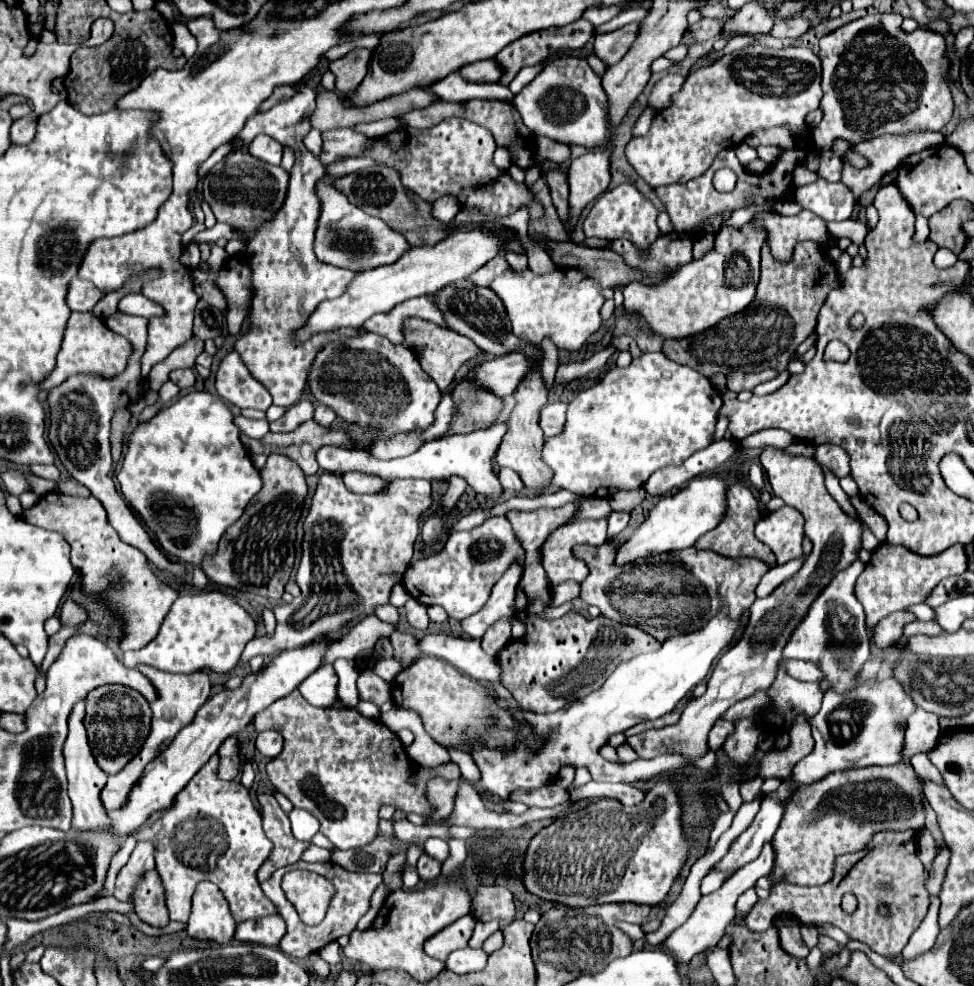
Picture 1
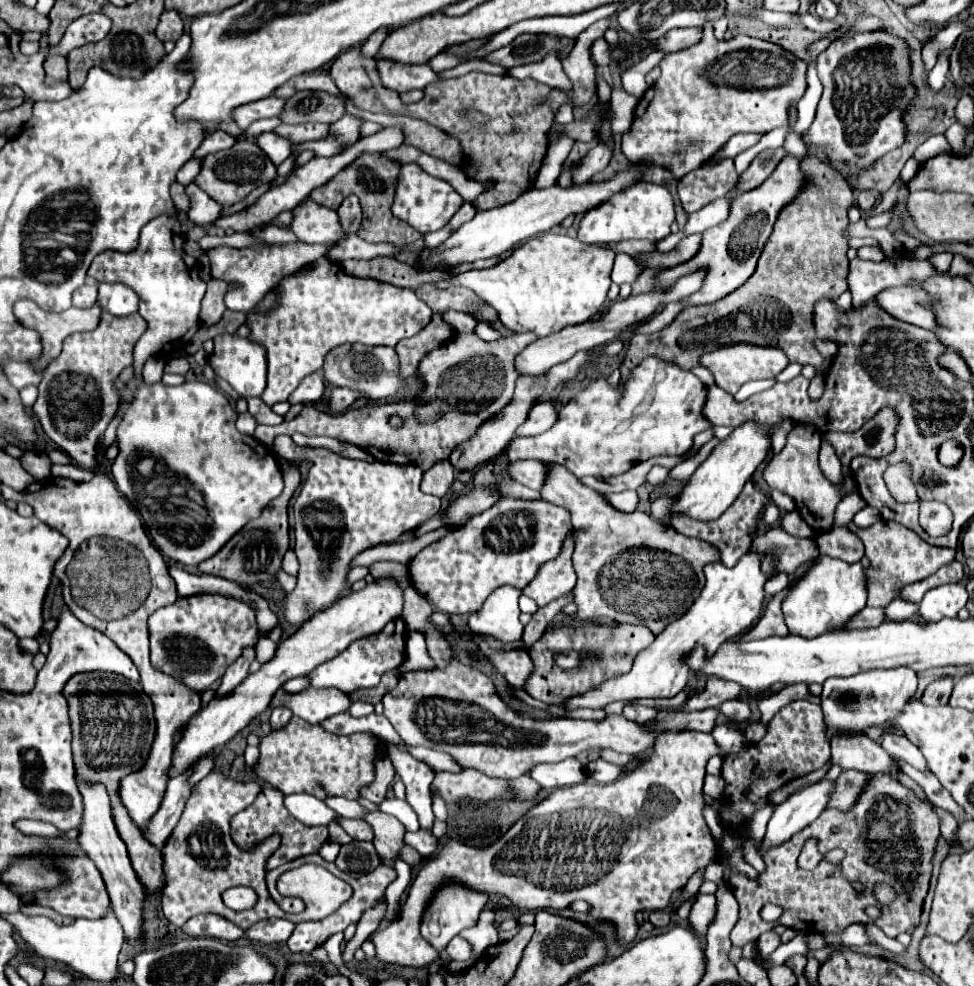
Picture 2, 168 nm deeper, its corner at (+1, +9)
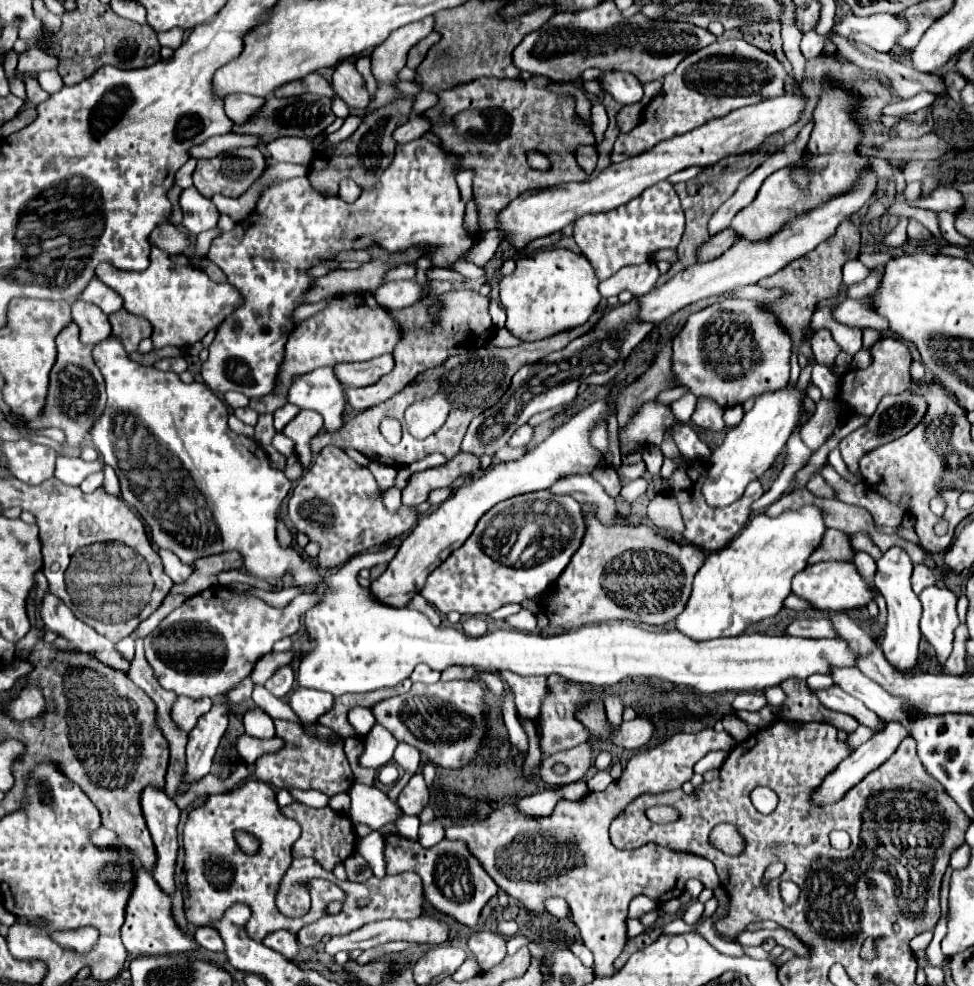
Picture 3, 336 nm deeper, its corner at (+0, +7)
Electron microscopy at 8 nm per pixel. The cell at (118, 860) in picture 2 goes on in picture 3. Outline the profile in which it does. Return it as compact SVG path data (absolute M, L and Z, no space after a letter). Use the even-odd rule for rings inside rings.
M144 869L136 871L136 889L132 891L132 901L128 901L126 923L122 925L122 943L128 949L130 959L198 951L198 943L178 927L172 915L172 899L164 895L156 881L152 881L152 875Z

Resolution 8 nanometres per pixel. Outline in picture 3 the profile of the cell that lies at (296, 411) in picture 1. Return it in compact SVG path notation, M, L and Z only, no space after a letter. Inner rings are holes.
M300 411L282 431L288 439L294 441L298 461L302 463L304 469L308 469L308 465L310 465L310 439L314 435L318 435L322 431L322 427L324 427L324 421L322 421L320 413Z

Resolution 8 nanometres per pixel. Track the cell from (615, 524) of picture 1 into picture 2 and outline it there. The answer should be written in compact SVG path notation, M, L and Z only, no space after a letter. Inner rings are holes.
M621 491L621 493L611 493L605 497L609 501L611 507L619 509L619 511L625 511L625 513L631 513L635 511L637 507L637 493L635 491Z

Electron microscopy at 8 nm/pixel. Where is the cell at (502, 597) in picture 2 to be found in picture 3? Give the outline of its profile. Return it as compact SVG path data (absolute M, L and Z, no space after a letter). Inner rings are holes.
M468 617L462 623L462 629L464 629L464 633L468 637L480 637L480 635L484 635L488 631L486 627L488 627L488 623L484 619L480 619L480 617Z

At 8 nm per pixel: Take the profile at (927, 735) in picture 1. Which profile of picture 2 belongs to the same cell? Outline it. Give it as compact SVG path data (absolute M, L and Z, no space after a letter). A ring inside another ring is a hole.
M943 677L943 679L931 683L931 685L925 689L925 693L923 693L923 697L921 697L921 703L923 703L923 705L945 705L947 699L949 699L949 695L951 695L953 685L955 685L953 677Z

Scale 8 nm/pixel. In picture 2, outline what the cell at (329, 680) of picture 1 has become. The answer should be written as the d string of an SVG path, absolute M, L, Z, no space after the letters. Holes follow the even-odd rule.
M295 677L295 679L287 681L287 683L283 685L283 689L285 689L285 691L291 691L291 693L299 693L299 691L309 689L309 685L311 685L309 677Z

